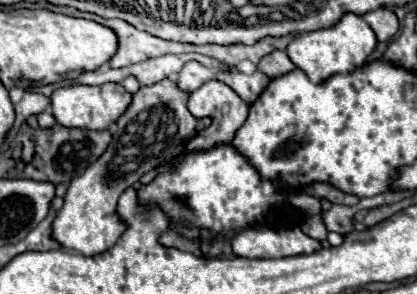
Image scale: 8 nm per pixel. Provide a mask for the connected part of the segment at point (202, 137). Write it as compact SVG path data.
M211 80L207 84L203 84L199 90L191 92L189 96L189 112L197 118L197 120L203 120L203 118L211 118L211 124L209 126L203 126L197 130L197 134L189 140L189 144L185 146L183 154L185 156L187 152L197 152L197 150L211 150L219 144L229 144L237 132L237 128L243 124L243 120L247 118L247 112L249 112L249 104L245 100L241 100L235 90L231 90L227 84L219 82L219 80Z

